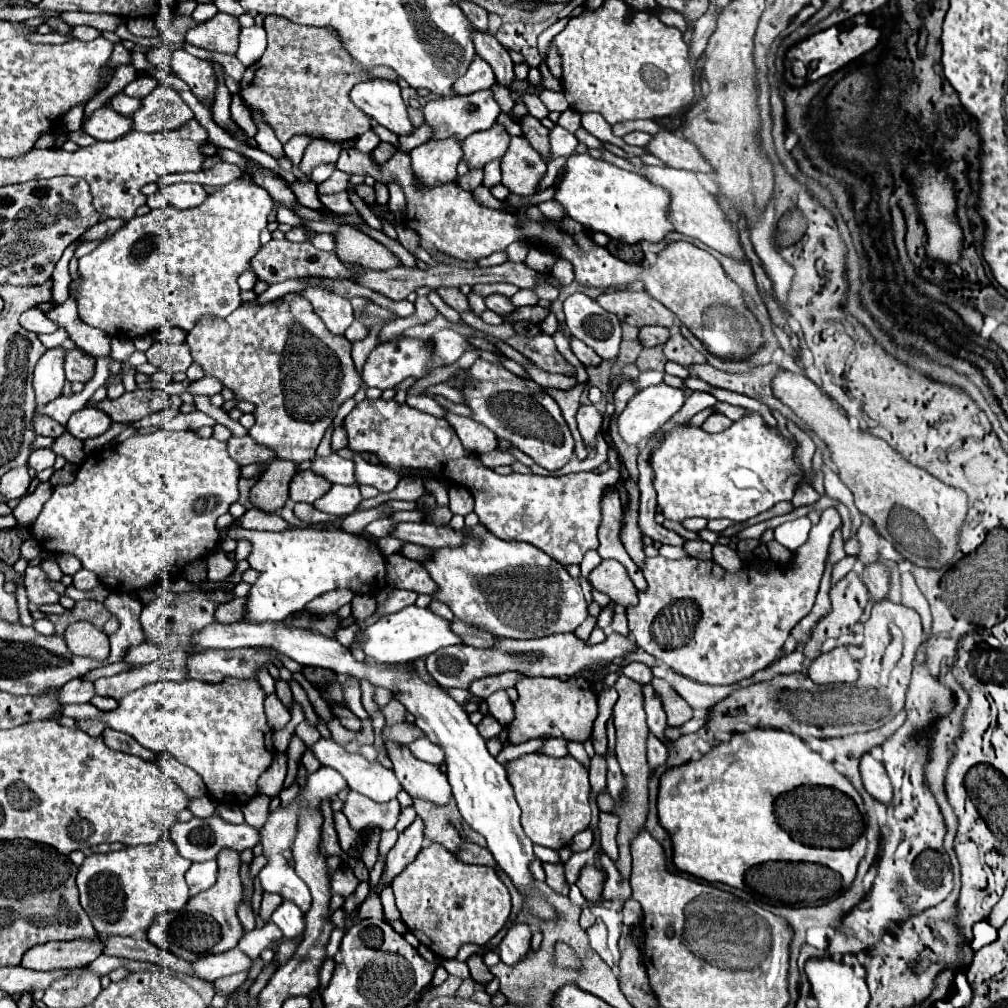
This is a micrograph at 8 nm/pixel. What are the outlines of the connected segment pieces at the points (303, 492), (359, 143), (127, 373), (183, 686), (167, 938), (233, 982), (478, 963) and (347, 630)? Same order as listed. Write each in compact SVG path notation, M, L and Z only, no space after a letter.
M299 471L297 475L293 475L291 483L289 483L289 499L299 503L315 503L321 495L325 495L325 491L329 491L329 481L325 481L323 477L315 475L313 471Z
M367 131L365 135L355 139L355 149L363 151L363 153L371 153L377 147L377 143L379 143L379 137L373 131Z
M122 364L121 369L123 371L123 385L126 392L134 391L137 388L135 382L135 369L127 364Z
M225 679L225 683L157 681L125 695L115 711L101 711L83 703L63 707L63 715L101 719L109 729L135 737L137 743L155 753L171 753L179 763L201 775L211 799L243 805L259 793L257 781L275 757L273 731L263 713L265 697L267 693L257 679Z
M221 849L217 855L217 863L219 863L217 883L211 889L191 897L187 901L185 909L157 917L153 927L147 931L149 941L153 941L157 947L161 947L185 961L189 961L189 959L195 961L201 955L223 953L223 951L237 947L239 939L245 933L245 929L237 917L237 905L243 897L243 883L241 883L241 875L239 875L239 869L241 869L239 853L233 849Z
M241 971L241 973L229 975L229 977L225 977L225 979L217 979L217 981L213 983L213 989L215 989L217 995L221 995L221 997L227 999L227 995L231 995L231 993L247 979L247 975L249 975L247 971Z
M475 953L467 959L467 965L469 965L469 971L471 971L471 977L477 981L477 983L489 983L493 979L493 975L489 973L487 965L483 963L483 953Z
M355 623L349 627L339 628L335 632L335 638L343 644L344 647L349 648L355 637L355 633L359 630L359 626Z

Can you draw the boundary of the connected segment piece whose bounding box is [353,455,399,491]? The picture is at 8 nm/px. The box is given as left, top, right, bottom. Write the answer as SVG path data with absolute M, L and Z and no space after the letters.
M355 457L355 479L359 485L373 485L379 491L393 491L399 475L389 469L389 467L381 467L381 465L371 465L367 463L363 457Z

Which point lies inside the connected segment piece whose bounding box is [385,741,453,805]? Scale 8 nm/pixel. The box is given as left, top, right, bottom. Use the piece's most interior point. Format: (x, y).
(421, 780)

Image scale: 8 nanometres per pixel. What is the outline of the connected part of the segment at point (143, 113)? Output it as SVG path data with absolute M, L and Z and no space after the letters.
M161 83L141 99L141 107L129 119L135 131L157 133L183 127L193 119L193 111L169 83Z

